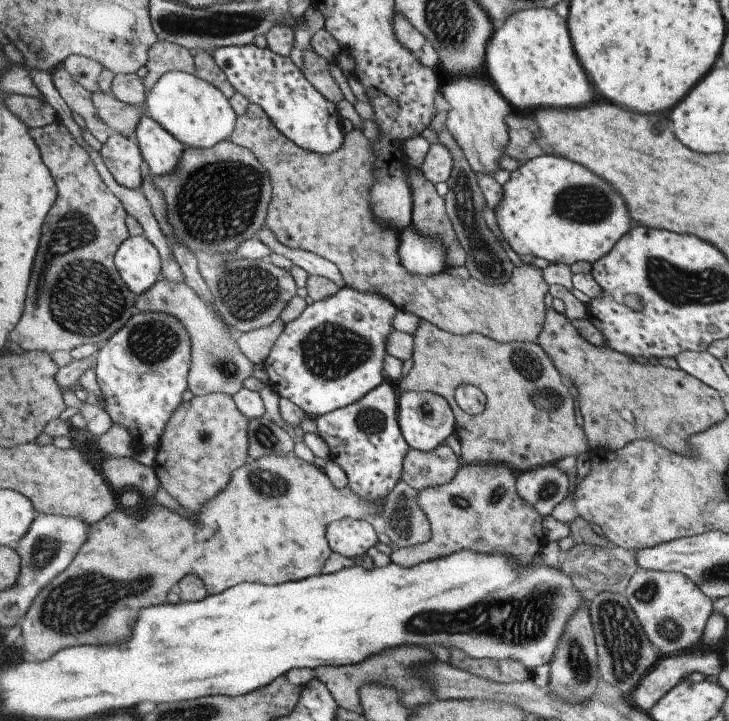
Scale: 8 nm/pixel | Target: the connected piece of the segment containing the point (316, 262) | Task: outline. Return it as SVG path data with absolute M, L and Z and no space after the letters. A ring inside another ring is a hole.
M266 225L261 228L258 234L258 238L266 245L271 248L273 253L285 256L289 258L296 266L303 268L310 276L315 275L319 277L326 277L333 280L339 289L346 286L344 277L342 276L341 270L332 261L325 259L317 253L311 251L291 248L277 240L272 229Z

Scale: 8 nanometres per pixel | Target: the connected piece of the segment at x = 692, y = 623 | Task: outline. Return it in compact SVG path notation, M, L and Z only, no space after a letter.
M638 569L623 593L643 633L659 656L665 657L697 646L712 613L712 601L699 588L677 572Z

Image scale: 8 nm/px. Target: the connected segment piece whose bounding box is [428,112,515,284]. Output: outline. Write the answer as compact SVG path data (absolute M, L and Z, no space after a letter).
M437 112L436 119L433 120L432 124L429 124L428 128L435 132L437 141L443 144L453 156L453 175L447 183L449 190L445 196L446 210L451 222L453 222L458 240L466 251L465 267L472 278L477 278L485 284L507 284L512 280L515 264L509 258L503 244L493 234L493 230L489 228L489 224L485 222L485 208L487 208L488 203L463 148L459 146L459 142L449 131L447 118L448 112Z

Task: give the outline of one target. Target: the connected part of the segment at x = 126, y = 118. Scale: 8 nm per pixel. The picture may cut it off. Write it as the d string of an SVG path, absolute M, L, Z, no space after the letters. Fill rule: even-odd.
M94 93L91 100L112 133L122 133L129 138L135 137L141 118L147 115L145 106L125 104L109 93Z

